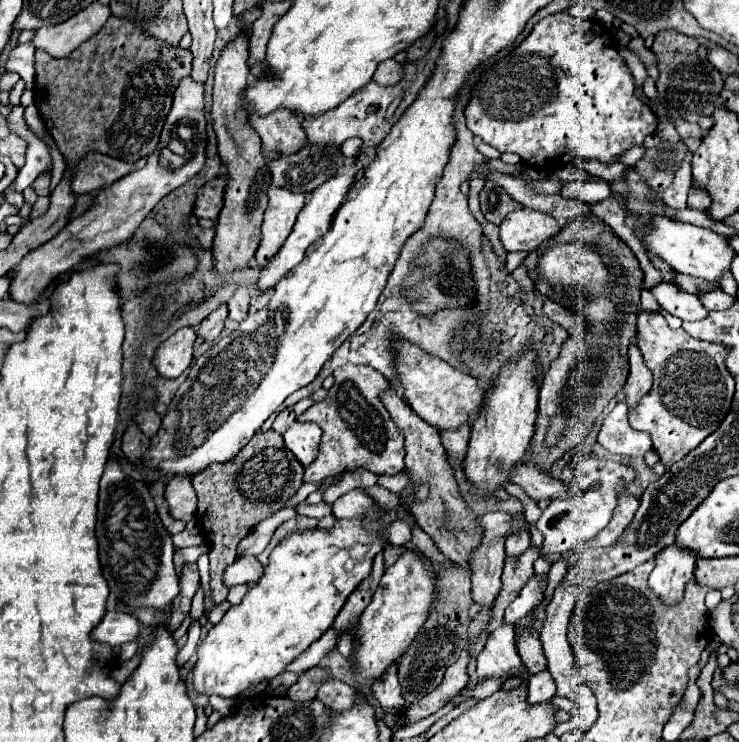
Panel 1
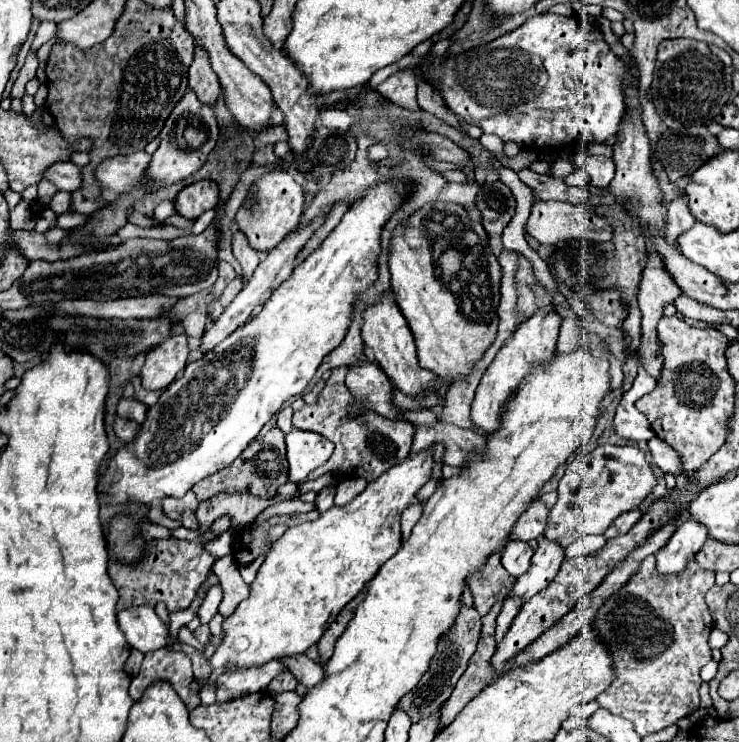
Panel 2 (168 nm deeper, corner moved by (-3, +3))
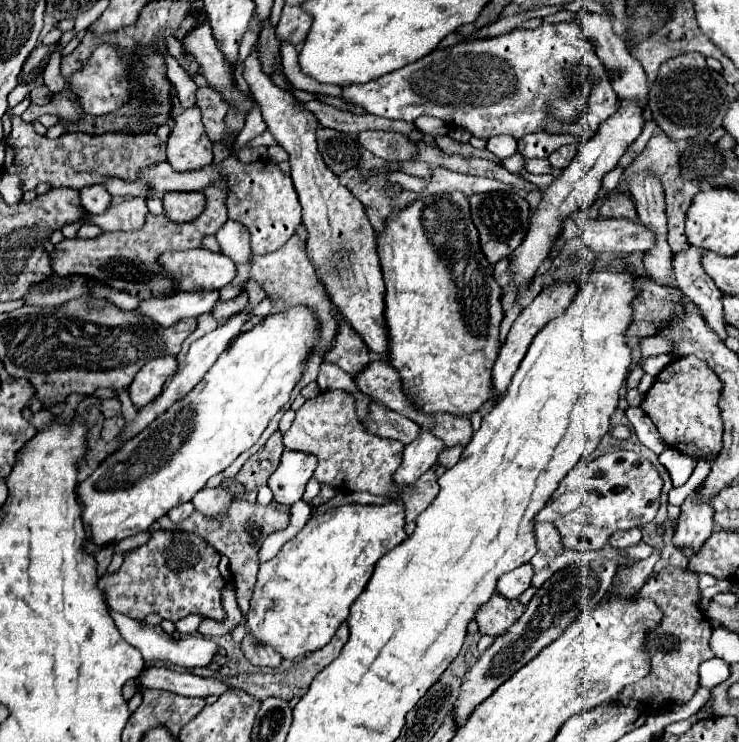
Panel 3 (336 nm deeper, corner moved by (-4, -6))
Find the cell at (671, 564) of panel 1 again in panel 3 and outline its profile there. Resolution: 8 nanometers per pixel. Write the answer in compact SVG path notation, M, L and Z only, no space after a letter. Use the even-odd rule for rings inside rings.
M697 490L681 506L679 524L675 528L673 546L677 550L697 552L703 542L713 534L713 514L709 502L697 500Z

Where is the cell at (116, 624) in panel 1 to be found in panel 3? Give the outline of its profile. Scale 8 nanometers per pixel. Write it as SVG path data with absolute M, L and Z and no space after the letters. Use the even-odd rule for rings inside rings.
M111 612L121 636L131 644L135 646L141 654L143 654L143 660L145 662L153 662L153 660L163 660L163 662L169 662L169 664L179 664L179 666L189 666L189 668L199 668L199 666L209 666L213 654L217 654L217 644L211 640L211 638L197 638L197 636L191 636L191 638L181 638L181 640L175 640L171 634L167 634L159 624L157 626L149 626L145 624L143 620L137 620L137 618L129 618L129 616L121 616L121 614L115 614Z

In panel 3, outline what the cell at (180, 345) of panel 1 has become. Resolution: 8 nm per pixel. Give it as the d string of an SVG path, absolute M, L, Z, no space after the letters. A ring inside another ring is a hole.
M167 354L159 356L155 360L149 360L135 376L135 380L129 384L131 400L137 408L143 408L145 404L153 402L161 392L165 382L175 374L177 370L177 358Z

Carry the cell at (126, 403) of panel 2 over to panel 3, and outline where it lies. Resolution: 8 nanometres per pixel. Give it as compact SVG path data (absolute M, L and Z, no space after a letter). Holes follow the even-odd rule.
M111 398L111 400L103 400L101 412L103 412L103 416L105 416L105 418L121 416L121 402L119 402L117 398Z

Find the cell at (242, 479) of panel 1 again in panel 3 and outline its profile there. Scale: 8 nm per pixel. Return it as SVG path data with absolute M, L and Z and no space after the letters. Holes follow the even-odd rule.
M275 432L267 440L267 444L259 452L255 452L241 466L241 470L237 472L237 476L233 476L231 482L239 482L245 488L245 492L255 490L255 488L261 488L261 486L267 486L271 474L279 466L279 460L281 460L283 450L285 450L285 446L283 446L283 434L281 432Z

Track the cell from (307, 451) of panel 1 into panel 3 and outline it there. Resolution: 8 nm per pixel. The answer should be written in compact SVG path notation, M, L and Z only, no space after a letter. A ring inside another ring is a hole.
M285 450L281 464L269 482L269 488L275 494L275 500L283 504L295 504L297 500L301 500L305 492L305 484L313 476L315 468L317 468L315 454Z

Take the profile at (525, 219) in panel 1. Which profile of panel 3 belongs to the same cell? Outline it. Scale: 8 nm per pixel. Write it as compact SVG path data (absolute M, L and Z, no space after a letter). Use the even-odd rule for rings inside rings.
M573 218L581 230L583 244L599 254L645 252L653 246L653 234L637 220L599 220L599 218Z

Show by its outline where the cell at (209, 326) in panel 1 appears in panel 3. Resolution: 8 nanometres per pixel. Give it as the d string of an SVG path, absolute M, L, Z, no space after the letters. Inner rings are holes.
M243 288L233 300L217 300L217 304L213 306L211 314L213 314L215 320L223 322L223 320L229 318L229 314L237 314L239 310L243 310L245 302L247 302L247 290Z

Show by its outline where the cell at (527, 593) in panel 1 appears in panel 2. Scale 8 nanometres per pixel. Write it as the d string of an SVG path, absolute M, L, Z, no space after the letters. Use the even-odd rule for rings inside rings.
M540 535L536 541L538 541L538 547L532 557L532 567L528 569L528 573L516 579L516 585L510 593L516 597L522 597L524 601L536 595L538 591L542 591L554 579L564 559L564 549L558 543L546 539L544 535Z

